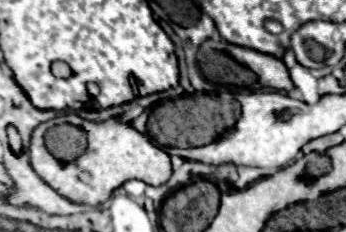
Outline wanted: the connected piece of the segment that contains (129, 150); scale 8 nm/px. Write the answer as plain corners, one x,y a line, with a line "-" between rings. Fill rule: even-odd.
76,114
58,116
54,120
48,120
40,124
32,132
32,140
28,146
30,164
34,172
60,196
86,206
98,206
110,198
110,194
120,188
126,180
142,180
150,186
164,184
172,174
170,156
162,152
152,140
140,132
136,132
130,124
120,122
118,118
110,118
104,122
88,122
-
54,124
78,124
78,128
84,128
88,132
88,148
86,152
76,158
74,162
60,162
44,146
44,132
46,128
52,128

